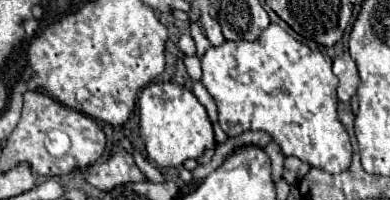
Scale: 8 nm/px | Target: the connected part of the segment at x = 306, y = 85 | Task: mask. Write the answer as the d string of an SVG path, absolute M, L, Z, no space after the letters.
M271 23L261 33L259 41L225 41L219 47L211 47L201 59L201 69L201 83L213 97L219 111L219 125L229 137L237 137L245 131L265 131L281 147L285 157L295 155L303 163L331 175L351 165L351 143L337 117L337 77L331 71L331 59L321 51L311 51L307 45L295 41L285 29Z

